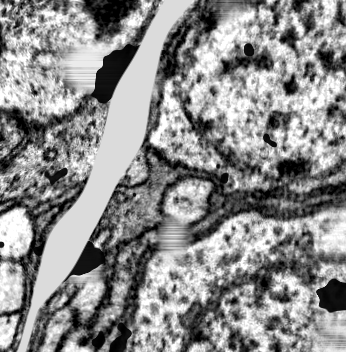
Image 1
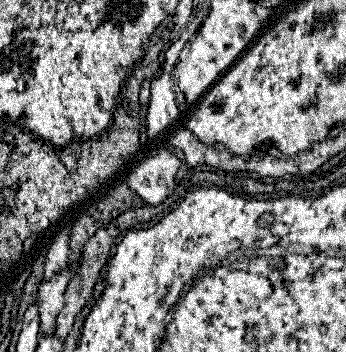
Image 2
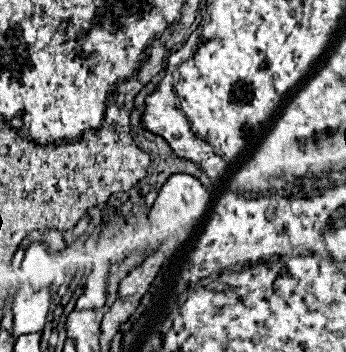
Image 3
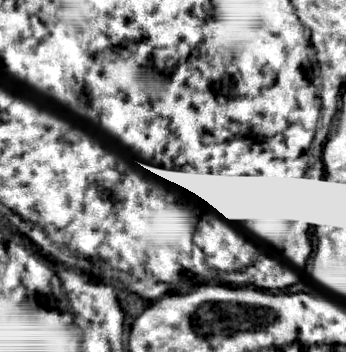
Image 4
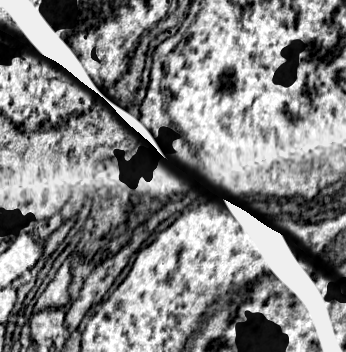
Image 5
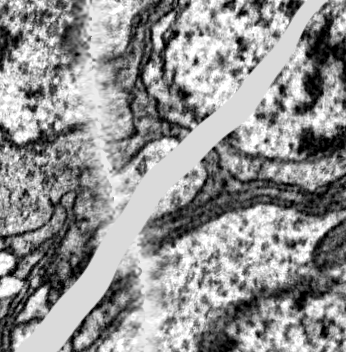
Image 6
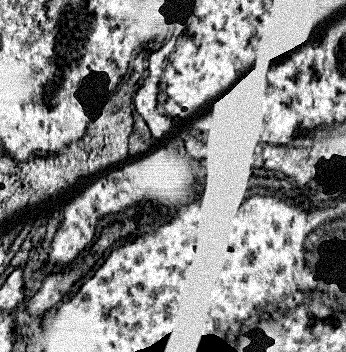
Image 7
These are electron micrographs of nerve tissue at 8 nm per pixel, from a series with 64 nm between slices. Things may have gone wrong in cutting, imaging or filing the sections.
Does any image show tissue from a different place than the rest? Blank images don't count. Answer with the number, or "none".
4

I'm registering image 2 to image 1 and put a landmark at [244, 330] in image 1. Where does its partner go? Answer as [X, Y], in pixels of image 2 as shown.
[214, 311]

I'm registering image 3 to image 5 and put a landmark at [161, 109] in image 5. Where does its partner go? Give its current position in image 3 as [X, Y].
[181, 111]

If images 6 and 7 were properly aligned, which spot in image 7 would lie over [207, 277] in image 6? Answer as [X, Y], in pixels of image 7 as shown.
[178, 266]

